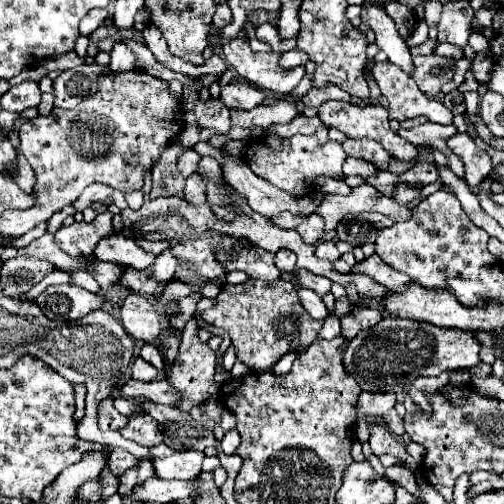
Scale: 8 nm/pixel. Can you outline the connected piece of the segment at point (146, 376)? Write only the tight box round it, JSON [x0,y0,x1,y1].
[131,358,157,382]

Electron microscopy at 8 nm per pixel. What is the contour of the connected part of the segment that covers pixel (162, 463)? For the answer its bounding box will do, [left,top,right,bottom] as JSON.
[155,452,205,480]

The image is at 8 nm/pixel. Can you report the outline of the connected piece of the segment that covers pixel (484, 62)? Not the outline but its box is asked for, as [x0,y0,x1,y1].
[473,52,493,88]

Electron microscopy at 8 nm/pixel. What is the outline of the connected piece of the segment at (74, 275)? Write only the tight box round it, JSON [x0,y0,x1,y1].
[69,270,99,294]

